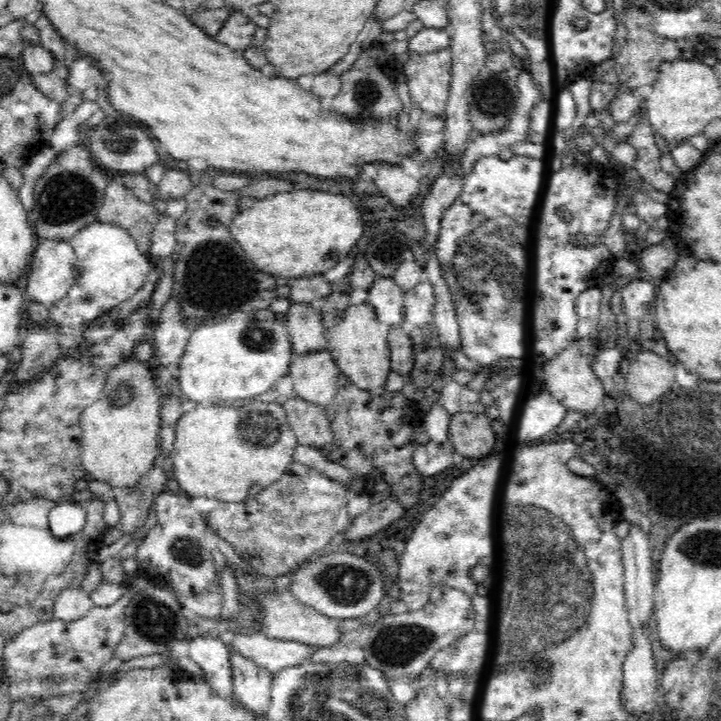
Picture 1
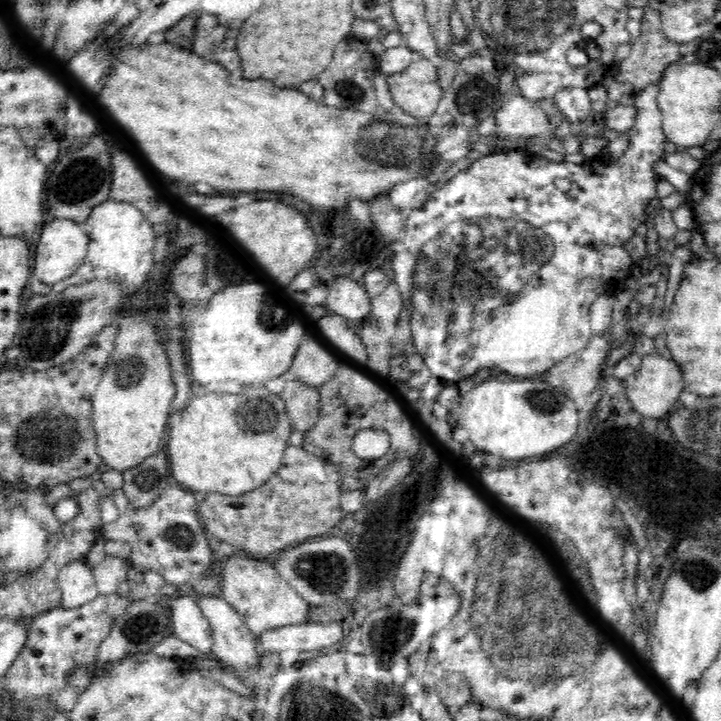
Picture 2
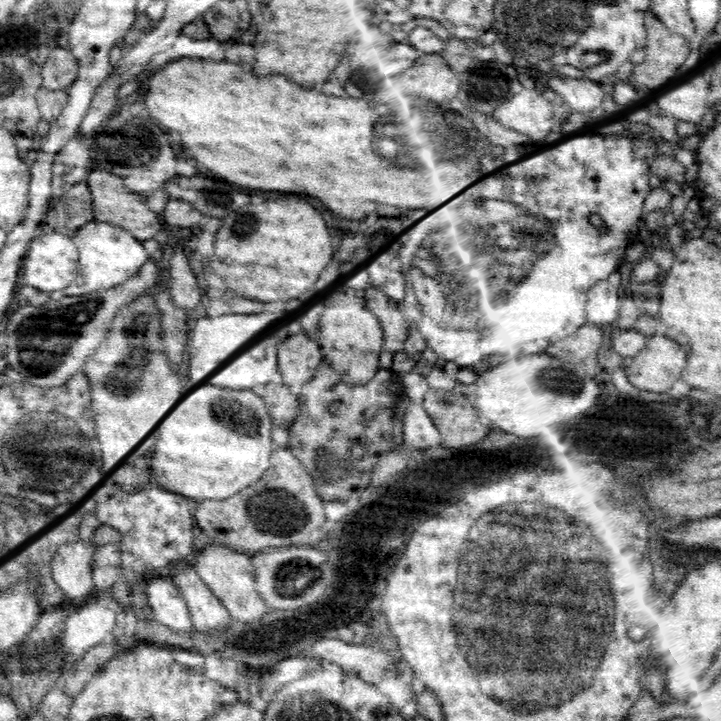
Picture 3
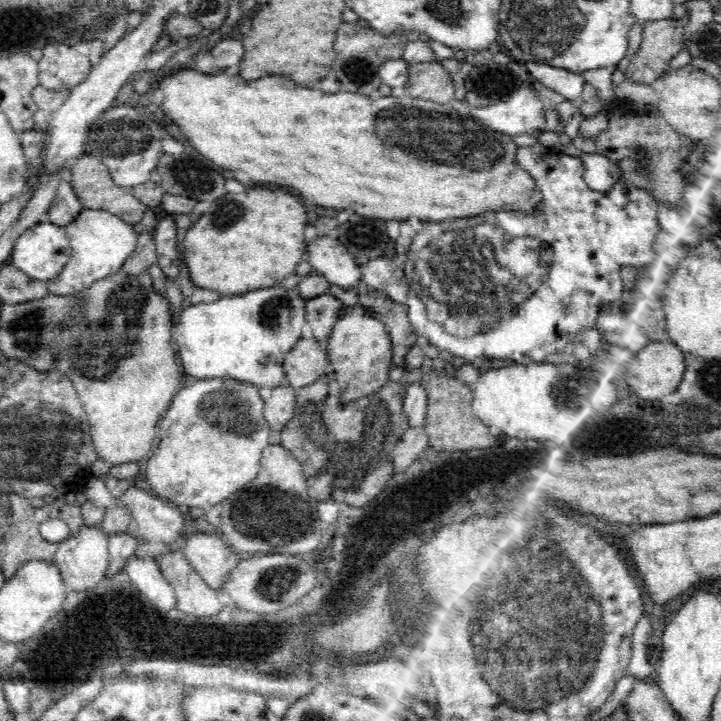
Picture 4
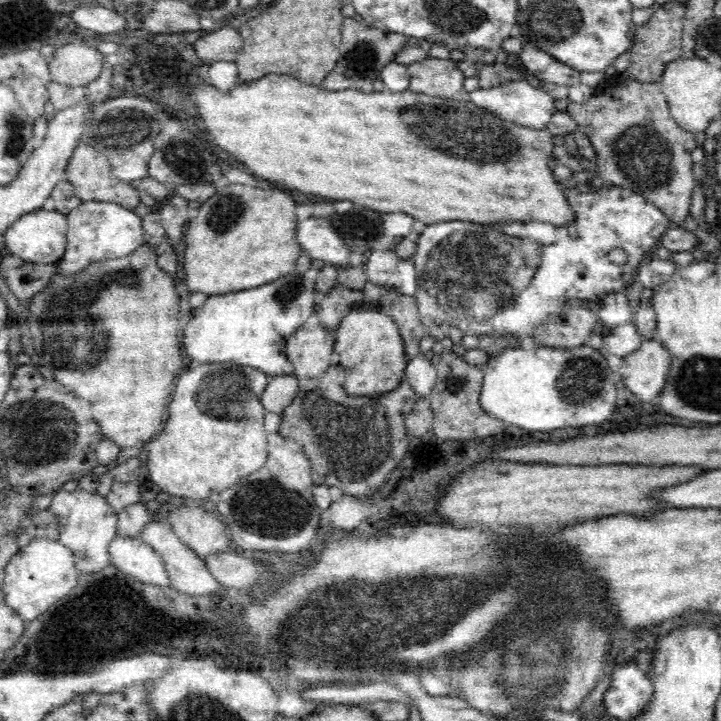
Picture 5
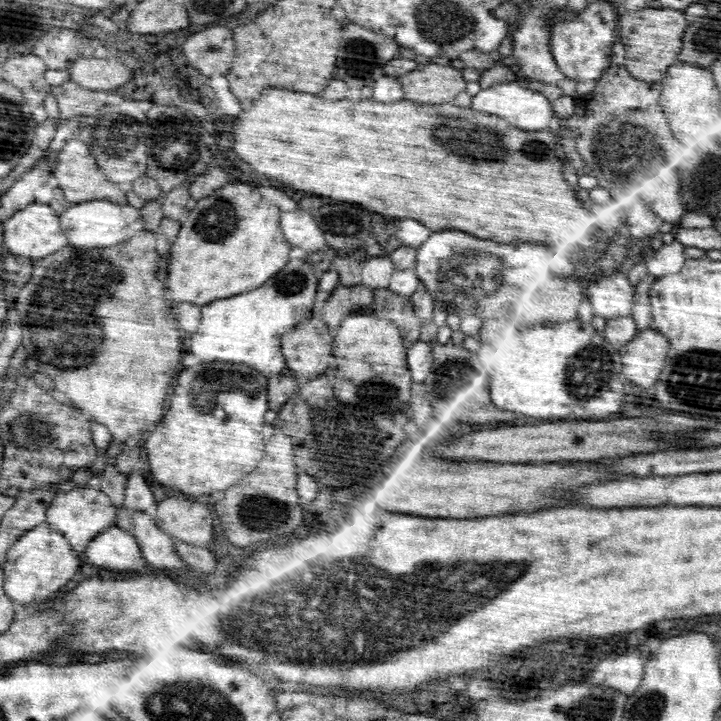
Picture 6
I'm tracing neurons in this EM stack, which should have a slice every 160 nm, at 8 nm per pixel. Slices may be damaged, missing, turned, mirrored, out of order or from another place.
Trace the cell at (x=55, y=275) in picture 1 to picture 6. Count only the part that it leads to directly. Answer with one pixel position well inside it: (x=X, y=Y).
(x=35, y=233)

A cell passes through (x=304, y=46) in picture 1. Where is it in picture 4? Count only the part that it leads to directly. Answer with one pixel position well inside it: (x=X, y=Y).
(x=294, y=35)

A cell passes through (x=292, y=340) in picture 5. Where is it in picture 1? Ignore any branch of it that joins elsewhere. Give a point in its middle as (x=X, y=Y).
(x=314, y=376)

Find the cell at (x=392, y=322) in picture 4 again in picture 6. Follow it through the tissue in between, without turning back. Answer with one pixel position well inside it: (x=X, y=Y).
(x=388, y=306)

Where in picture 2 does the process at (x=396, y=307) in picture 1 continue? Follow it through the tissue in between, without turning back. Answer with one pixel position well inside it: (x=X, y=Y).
(x=347, y=298)

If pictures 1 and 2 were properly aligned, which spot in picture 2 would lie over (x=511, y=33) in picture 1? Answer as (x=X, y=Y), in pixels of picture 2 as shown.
(x=489, y=39)

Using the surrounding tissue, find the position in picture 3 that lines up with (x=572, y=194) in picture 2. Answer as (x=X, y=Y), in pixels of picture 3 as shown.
(x=567, y=174)

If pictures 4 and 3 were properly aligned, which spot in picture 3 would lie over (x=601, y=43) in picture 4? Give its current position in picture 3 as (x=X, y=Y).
(x=610, y=45)

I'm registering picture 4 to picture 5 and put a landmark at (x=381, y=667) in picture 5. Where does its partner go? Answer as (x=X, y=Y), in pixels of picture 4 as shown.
(x=378, y=672)

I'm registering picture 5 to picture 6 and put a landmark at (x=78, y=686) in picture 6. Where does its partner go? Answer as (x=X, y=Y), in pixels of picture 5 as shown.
(x=83, y=681)

